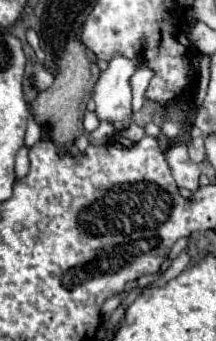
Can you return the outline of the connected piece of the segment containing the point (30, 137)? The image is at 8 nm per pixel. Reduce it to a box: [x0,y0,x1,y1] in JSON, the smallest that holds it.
[25,117,41,147]

